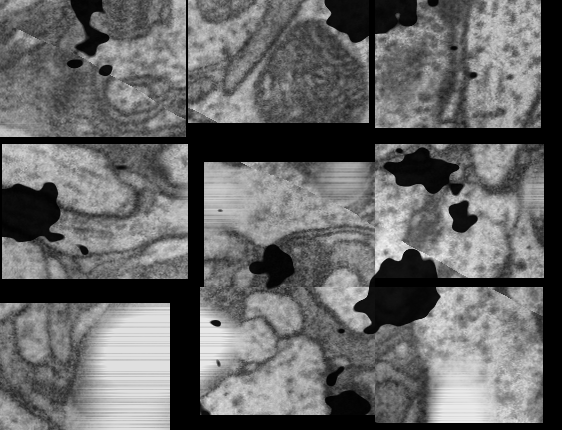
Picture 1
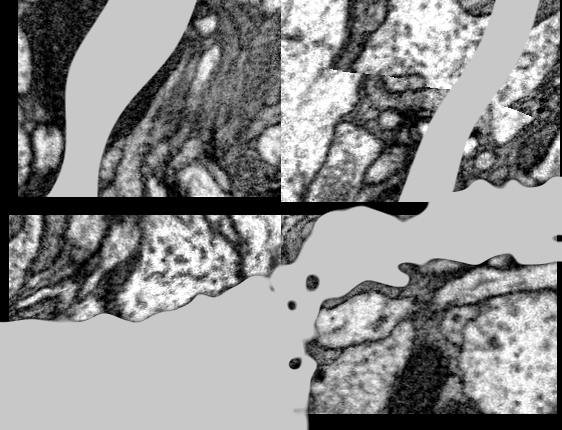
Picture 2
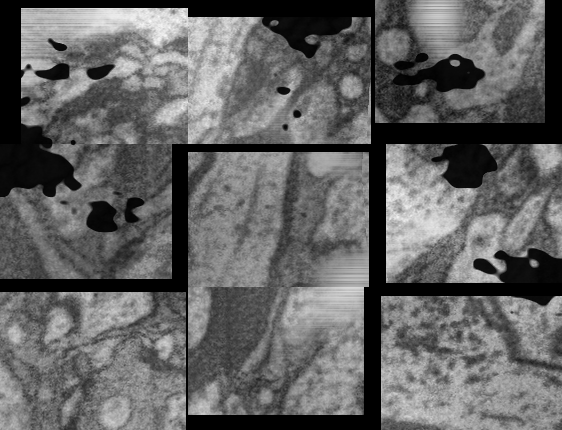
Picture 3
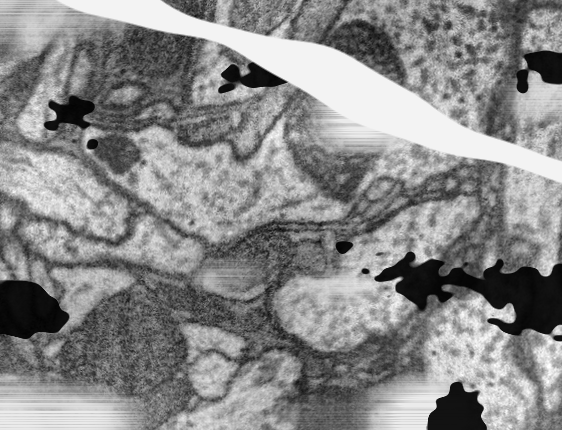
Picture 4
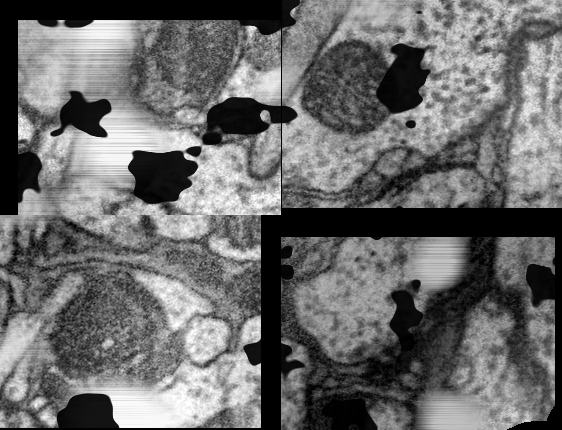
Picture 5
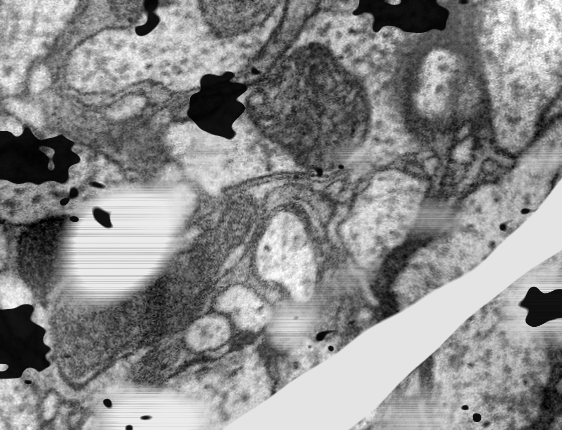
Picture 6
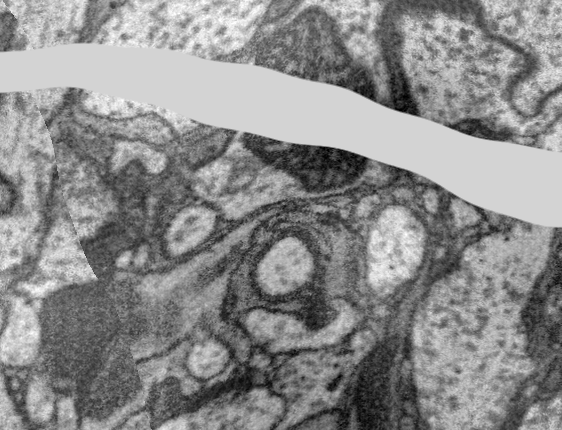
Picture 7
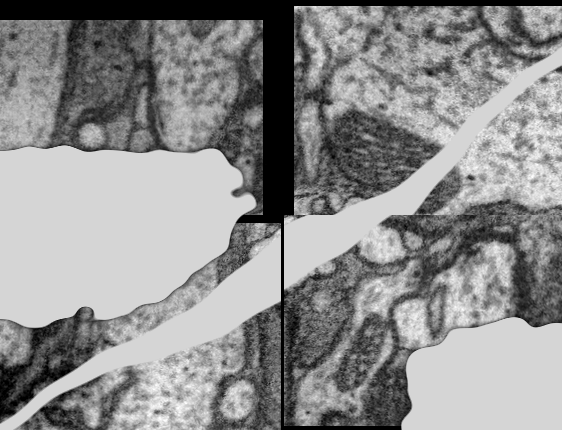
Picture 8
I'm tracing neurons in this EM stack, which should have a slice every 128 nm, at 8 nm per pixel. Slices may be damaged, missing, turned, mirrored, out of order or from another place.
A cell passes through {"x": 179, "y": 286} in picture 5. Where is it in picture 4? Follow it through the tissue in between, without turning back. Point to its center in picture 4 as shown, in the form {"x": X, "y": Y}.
{"x": 200, "y": 338}

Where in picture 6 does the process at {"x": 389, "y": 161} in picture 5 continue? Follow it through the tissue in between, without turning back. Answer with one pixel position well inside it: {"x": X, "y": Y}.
{"x": 359, "y": 171}

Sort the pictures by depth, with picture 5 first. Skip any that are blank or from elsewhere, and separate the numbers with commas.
5, 4, 1, 6, 7, 2, 3, 8

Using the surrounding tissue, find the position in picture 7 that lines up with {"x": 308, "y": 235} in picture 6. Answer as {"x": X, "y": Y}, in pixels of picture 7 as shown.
{"x": 320, "y": 262}

